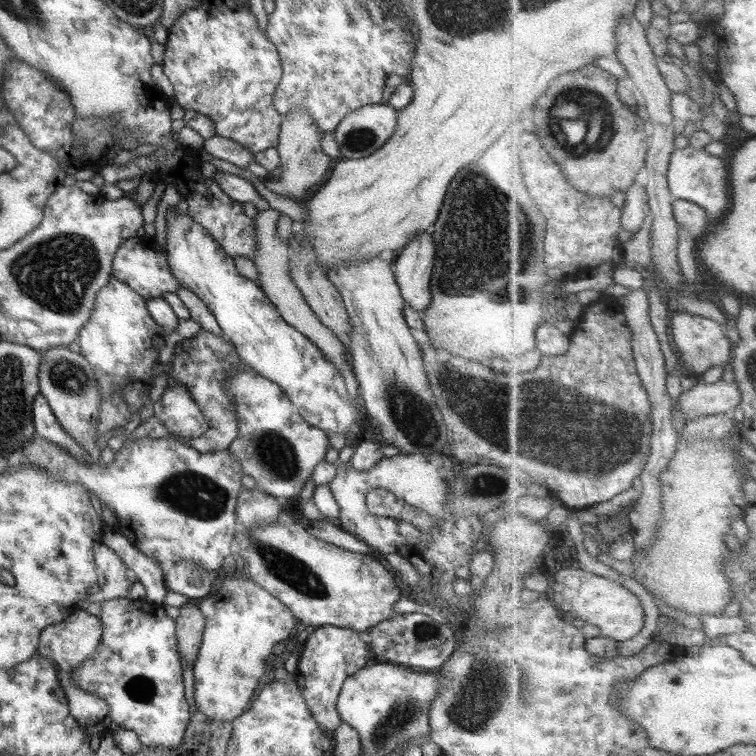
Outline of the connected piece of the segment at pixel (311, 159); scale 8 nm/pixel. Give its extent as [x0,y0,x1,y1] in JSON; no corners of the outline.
[267,110,334,200]

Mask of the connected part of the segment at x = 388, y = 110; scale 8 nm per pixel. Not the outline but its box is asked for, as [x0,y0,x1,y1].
[333,104,397,158]

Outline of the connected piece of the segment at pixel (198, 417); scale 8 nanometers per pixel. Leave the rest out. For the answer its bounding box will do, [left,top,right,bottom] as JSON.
[152,385,209,438]

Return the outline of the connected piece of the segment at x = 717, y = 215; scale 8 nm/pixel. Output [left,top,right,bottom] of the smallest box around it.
[668,146,733,222]

